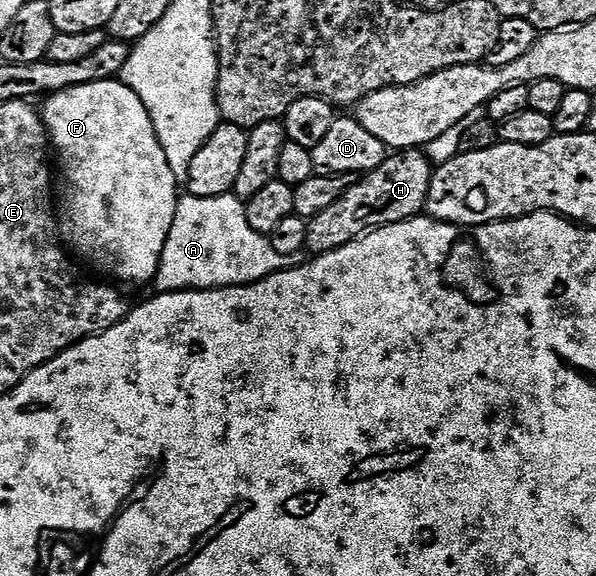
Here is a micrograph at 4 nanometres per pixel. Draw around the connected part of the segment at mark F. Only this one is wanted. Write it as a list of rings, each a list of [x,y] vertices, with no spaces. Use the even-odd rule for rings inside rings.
[[[117,79],[114,81],[86,83],[82,87],[70,87],[66,91],[58,91],[51,94],[44,103],[45,105],[42,105],[42,116],[44,125],[48,128],[50,145],[54,150],[55,156],[56,153],[60,156],[60,169],[64,172],[64,185],[68,188],[69,195],[72,196],[72,201],[64,201],[61,205],[59,202],[58,205],[63,219],[59,224],[58,232],[63,244],[74,253],[75,251],[81,253],[86,260],[93,261],[96,265],[101,265],[110,276],[117,277],[117,279],[112,278],[117,282],[129,281],[132,285],[144,285],[147,281],[148,284],[155,282],[156,272],[162,259],[162,251],[166,247],[166,239],[170,235],[170,227],[174,223],[176,202],[178,200],[178,192],[176,193],[178,182],[174,171],[170,171],[170,163],[166,163],[166,151],[162,151],[162,143],[158,143],[156,132],[154,131],[154,123],[142,103],[142,99],[130,86],[124,84],[123,80]]]

